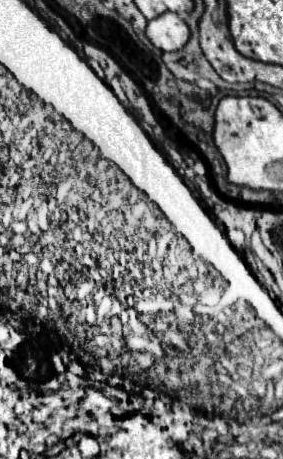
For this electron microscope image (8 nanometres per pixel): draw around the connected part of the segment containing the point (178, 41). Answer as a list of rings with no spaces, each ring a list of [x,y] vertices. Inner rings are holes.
[[[164,12],[156,20],[148,22],[146,36],[156,48],[160,48],[164,52],[176,52],[176,50],[184,48],[184,44],[188,42],[190,28],[182,20],[182,16],[178,16],[174,12]]]

